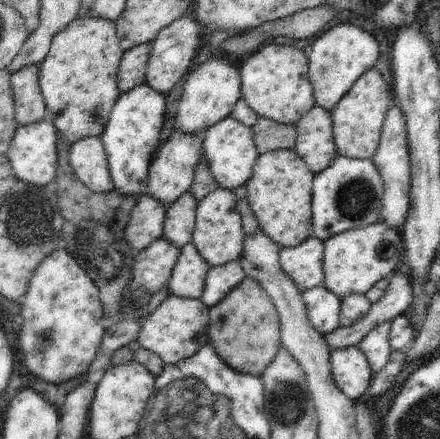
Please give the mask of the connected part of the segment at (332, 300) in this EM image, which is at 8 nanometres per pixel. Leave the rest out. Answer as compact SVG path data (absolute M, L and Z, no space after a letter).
M316 287L303 292L303 301L307 308L312 326L324 334L334 332L339 326L341 298L327 288Z

